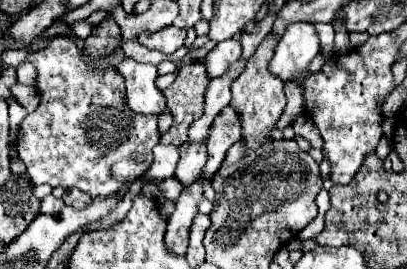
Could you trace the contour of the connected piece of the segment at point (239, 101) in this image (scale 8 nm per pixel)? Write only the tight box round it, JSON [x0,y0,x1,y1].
[232,33,286,149]

